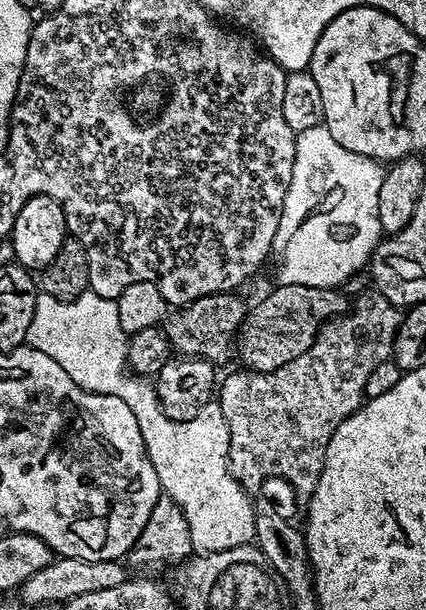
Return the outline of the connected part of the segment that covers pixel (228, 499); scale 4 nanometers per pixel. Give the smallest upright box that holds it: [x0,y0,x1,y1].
[25,290,255,553]

